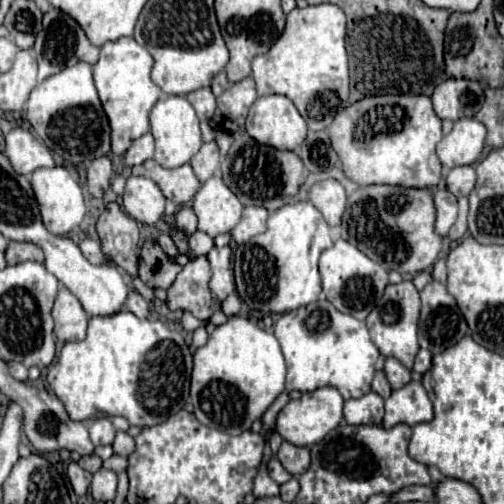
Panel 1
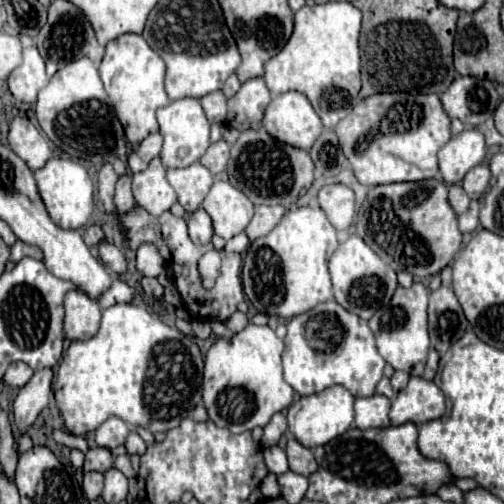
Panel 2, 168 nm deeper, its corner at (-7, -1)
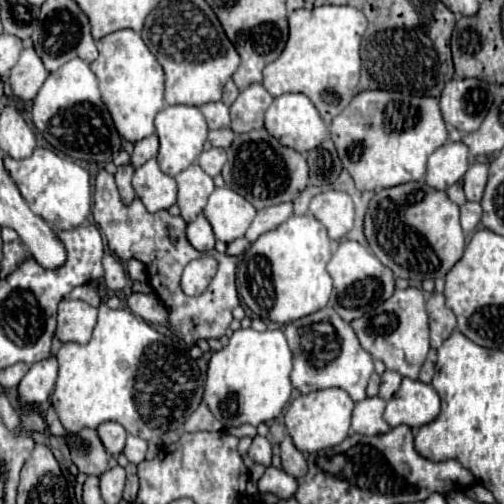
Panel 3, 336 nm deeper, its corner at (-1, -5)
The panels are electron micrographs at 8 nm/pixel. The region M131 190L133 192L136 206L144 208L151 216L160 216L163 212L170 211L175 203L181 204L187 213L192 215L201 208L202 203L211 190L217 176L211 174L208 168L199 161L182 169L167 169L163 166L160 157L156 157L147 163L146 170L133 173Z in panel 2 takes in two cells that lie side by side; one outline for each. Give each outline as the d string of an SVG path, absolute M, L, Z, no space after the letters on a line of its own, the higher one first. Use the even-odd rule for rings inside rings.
M160 157L147 163L143 172L132 175L131 190L136 206L144 208L151 216L160 216L177 203L176 192L168 182L167 168L163 166Z
M199 161L182 169L167 169L167 178L177 195L177 203L192 215L201 208L217 176Z

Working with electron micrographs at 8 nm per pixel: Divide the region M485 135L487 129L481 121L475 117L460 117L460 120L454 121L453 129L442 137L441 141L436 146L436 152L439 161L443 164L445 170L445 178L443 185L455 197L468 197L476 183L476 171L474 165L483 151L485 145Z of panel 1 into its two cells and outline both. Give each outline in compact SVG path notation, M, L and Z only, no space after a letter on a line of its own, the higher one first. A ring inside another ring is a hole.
M460 117L460 120L454 121L453 129L436 146L444 170L475 165L483 151L485 135L485 125L475 117Z
M464 165L453 167L453 169L445 171L443 185L455 197L468 197L476 183L476 171L474 165Z

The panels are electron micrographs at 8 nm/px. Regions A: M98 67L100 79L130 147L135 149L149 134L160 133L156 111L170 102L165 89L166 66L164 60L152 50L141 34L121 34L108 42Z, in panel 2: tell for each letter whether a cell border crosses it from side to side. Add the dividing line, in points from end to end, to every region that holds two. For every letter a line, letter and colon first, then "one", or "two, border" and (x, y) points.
A: one

